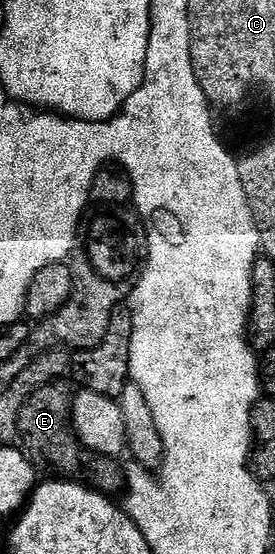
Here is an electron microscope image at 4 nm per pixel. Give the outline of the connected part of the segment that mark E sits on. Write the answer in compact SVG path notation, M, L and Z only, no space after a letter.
M66 380L50 382L44 388L32 392L28 400L24 400L24 408L20 408L20 420L18 421L18 438L23 451L39 467L51 470L51 475L61 476L63 479L71 482L81 482L83 486L90 487L91 490L97 490L98 493L107 496L118 496L123 493L126 485L126 471L113 458L106 457L105 454L95 454L94 451L86 449L83 446L77 434L74 433L74 424L70 421L70 410L74 406L75 391L70 390L71 383Z

